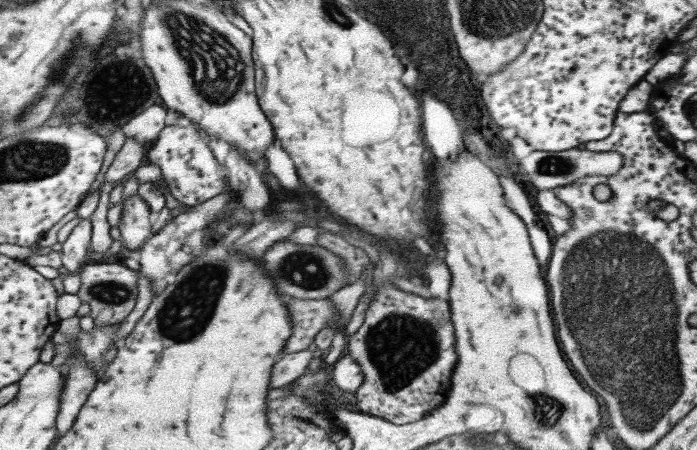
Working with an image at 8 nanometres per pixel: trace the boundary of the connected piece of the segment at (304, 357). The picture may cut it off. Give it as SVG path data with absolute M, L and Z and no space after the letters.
M311 350L282 355L274 366L270 388L281 388L285 384L302 377L307 372L311 360L313 360L313 352Z

